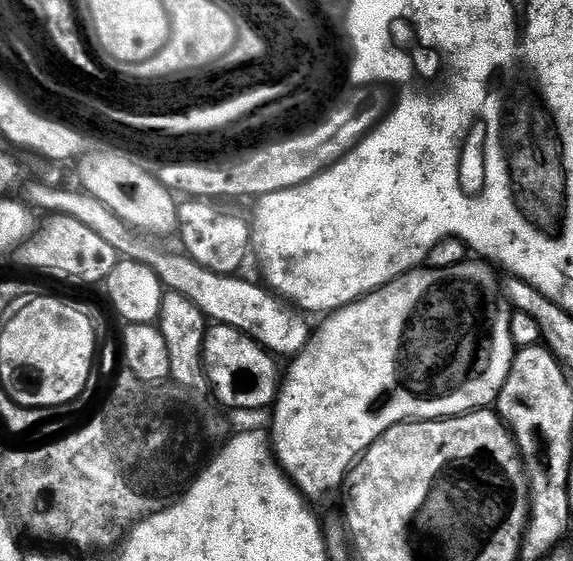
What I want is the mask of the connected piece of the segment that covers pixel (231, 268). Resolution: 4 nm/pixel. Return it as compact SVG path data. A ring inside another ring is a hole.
M182 199L177 205L177 232L186 256L199 262L199 266L207 266L207 270L231 276L240 273L245 259L251 256L253 230L248 215L240 216L235 209L225 207L229 206L216 200Z

